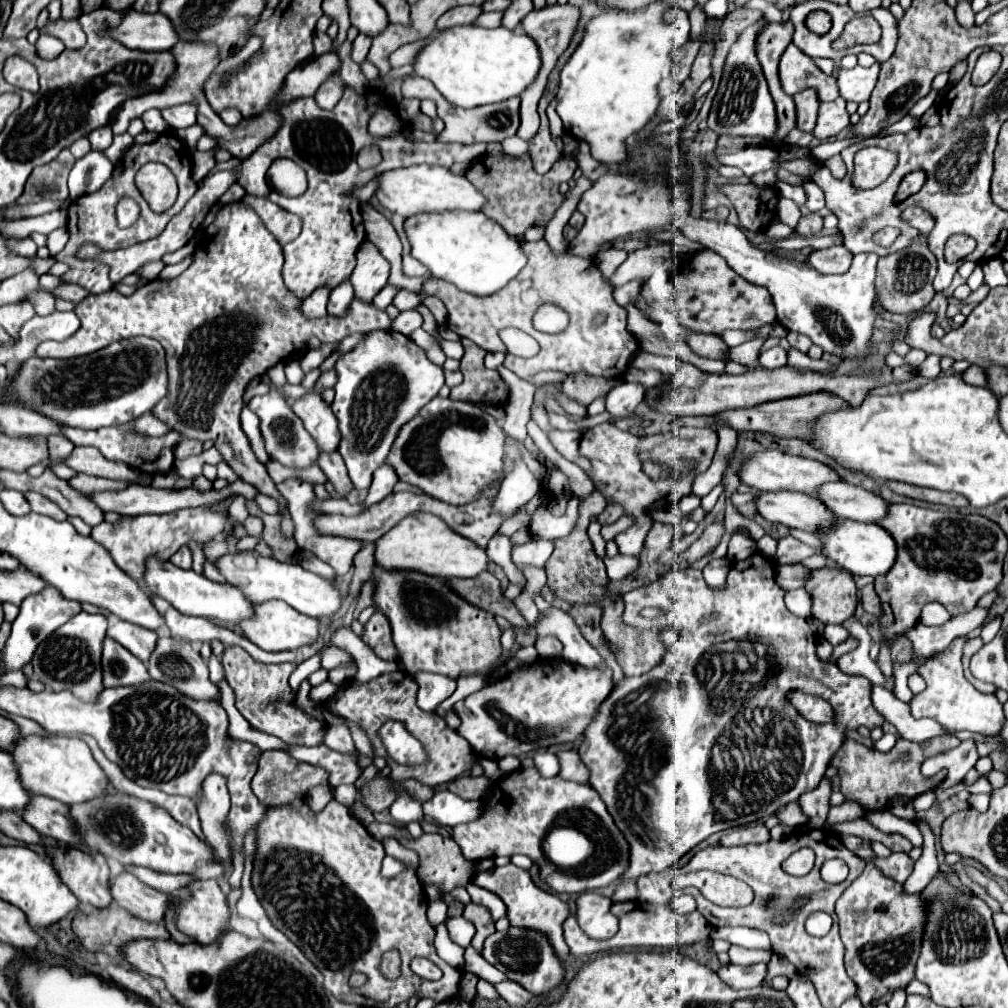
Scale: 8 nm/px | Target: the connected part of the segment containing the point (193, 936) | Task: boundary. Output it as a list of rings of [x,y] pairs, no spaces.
[[[195,880],[183,900],[175,900],[177,904],[165,914],[165,926],[171,932],[173,940],[179,944],[213,944],[221,934],[231,930],[231,906],[227,902],[227,896],[219,888],[217,880]]]

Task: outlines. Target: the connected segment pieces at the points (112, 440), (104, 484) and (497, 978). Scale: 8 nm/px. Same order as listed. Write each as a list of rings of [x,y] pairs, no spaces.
[[[109,426],[109,428],[99,428],[99,430],[81,430],[81,428],[63,428],[63,436],[69,438],[75,446],[95,446],[101,450],[101,454],[107,460],[115,462],[125,462],[131,468],[137,468],[143,474],[161,474],[163,470],[169,472],[173,468],[173,448],[185,438],[181,432],[171,430],[169,434],[155,438],[155,436],[145,436],[139,434],[131,426]]]
[[[77,474],[69,480],[69,484],[83,492],[83,494],[91,494],[97,490],[119,490],[125,488],[127,482],[117,482],[117,480],[105,480],[105,478],[97,478],[97,476],[87,476],[87,474]]]
[[[467,946],[465,948],[465,966],[463,966],[465,972],[471,972],[491,984],[497,984],[497,982],[503,982],[503,980],[509,980],[503,972],[499,972],[495,966],[491,966],[473,946]]]

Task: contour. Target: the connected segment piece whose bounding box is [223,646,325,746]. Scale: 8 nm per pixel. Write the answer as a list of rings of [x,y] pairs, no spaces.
[[[231,646],[223,654],[223,668],[225,668],[227,682],[235,692],[237,710],[255,730],[277,736],[287,744],[305,744],[305,746],[321,744],[325,726],[293,706],[295,696],[287,680],[289,674],[295,670],[295,664],[277,664],[277,666],[261,664],[253,660],[249,654],[245,654],[243,648]]]

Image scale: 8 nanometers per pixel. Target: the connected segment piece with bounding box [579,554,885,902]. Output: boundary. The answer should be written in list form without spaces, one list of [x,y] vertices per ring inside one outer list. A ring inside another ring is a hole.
[[[753,554],[747,560],[733,562],[733,566],[729,570],[729,578],[727,578],[727,588],[725,588],[725,592],[719,592],[719,594],[713,592],[705,584],[705,580],[701,576],[701,570],[691,568],[691,566],[685,568],[685,570],[671,570],[665,576],[657,578],[655,582],[623,594],[623,604],[625,604],[623,622],[627,626],[633,626],[637,630],[651,630],[651,628],[663,630],[663,628],[671,626],[679,634],[679,640],[669,650],[669,656],[665,656],[665,660],[659,666],[655,666],[651,672],[647,672],[647,674],[643,674],[639,678],[637,676],[635,678],[621,678],[621,682],[615,684],[615,688],[611,690],[609,698],[605,698],[605,702],[601,702],[601,706],[597,708],[597,714],[593,716],[593,722],[585,728],[585,734],[583,734],[583,740],[581,740],[581,746],[579,746],[579,756],[581,756],[583,764],[589,768],[589,786],[593,790],[597,790],[597,794],[605,802],[609,814],[613,816],[615,824],[625,834],[625,838],[629,840],[629,846],[631,846],[629,868],[623,874],[621,884],[617,886],[617,890],[613,894],[613,902],[637,900],[637,888],[635,888],[637,876],[649,874],[649,872],[661,872],[661,870],[671,868],[685,852],[689,852],[693,846],[703,842],[707,836],[711,836],[715,832],[721,832],[721,830],[735,828],[735,826],[745,826],[745,824],[751,824],[751,822],[765,820],[765,818],[773,816],[781,806],[787,806],[789,802],[795,802],[801,794],[813,790],[819,784],[821,776],[825,774],[825,770],[829,768],[831,760],[833,760],[835,752],[845,742],[845,736],[847,736],[849,730],[857,730],[859,726],[867,726],[869,730],[873,730],[873,728],[877,728],[877,726],[881,726],[885,722],[885,718],[881,718],[881,714],[877,714],[877,708],[871,704],[871,688],[873,688],[873,684],[867,678],[863,678],[863,676],[847,676],[837,666],[825,662],[825,684],[821,684],[817,680],[817,666],[815,666],[815,660],[811,660],[811,658],[817,658],[817,654],[815,654],[815,634],[807,626],[807,620],[803,620],[799,616],[793,616],[787,610],[787,606],[785,606],[785,590],[781,586],[777,586],[773,560],[763,562],[759,558],[759,554]],[[645,606],[661,608],[663,616],[657,618],[657,620],[639,618],[639,612]],[[787,690],[803,690],[807,694],[823,696],[833,706],[835,720],[829,722],[829,724],[807,722],[791,704],[787,704],[783,700],[783,692],[787,692]]]

